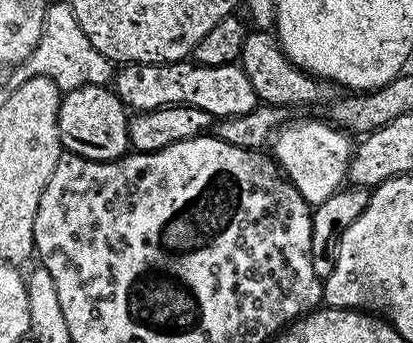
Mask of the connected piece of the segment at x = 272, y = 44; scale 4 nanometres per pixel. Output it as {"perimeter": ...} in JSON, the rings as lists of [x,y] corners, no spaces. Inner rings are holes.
{"perimeter":[[[251,30],[242,46],[240,66],[252,81],[252,89],[263,104],[271,107],[302,107],[305,103],[325,105],[338,97],[337,86],[325,79],[316,79],[306,71],[301,71],[278,44],[277,34],[270,31]]]}

